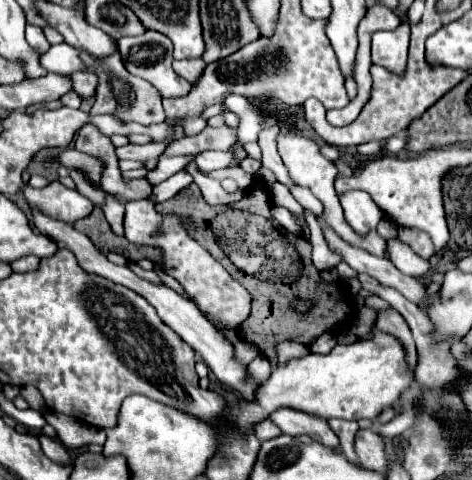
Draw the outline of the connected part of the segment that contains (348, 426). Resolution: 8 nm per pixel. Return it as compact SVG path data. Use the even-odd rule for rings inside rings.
M330 419L328 423L339 438L340 448L343 450L343 454L345 454L349 460L353 460L355 464L359 464L359 462L357 462L357 458L355 458L355 454L353 454L353 452L355 452L355 450L353 450L353 438L355 438L355 432L359 430L357 422Z

